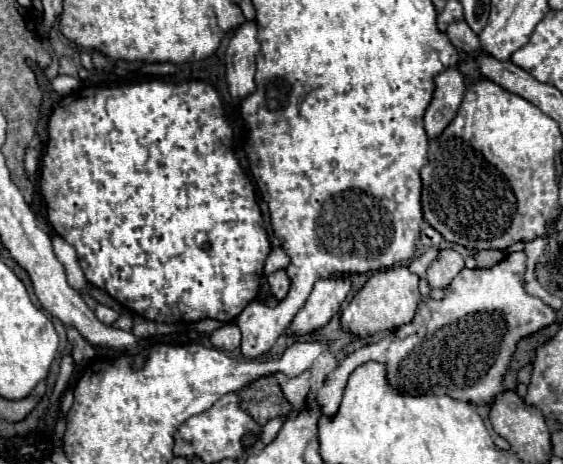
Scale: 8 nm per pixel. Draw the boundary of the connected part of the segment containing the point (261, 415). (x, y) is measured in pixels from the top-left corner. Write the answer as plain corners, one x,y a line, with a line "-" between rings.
274,375
260,377
250,383
250,387
238,391
242,397
242,407
254,417
256,423
266,425
270,419
286,419
292,413
292,405
286,401

